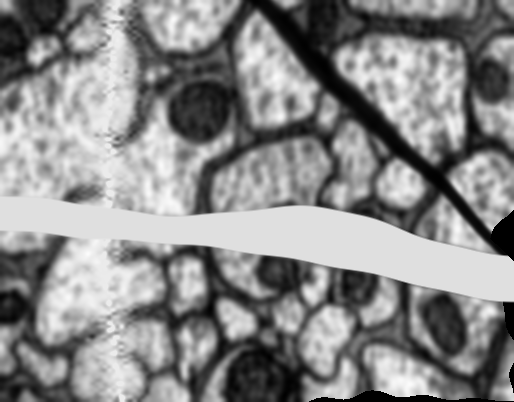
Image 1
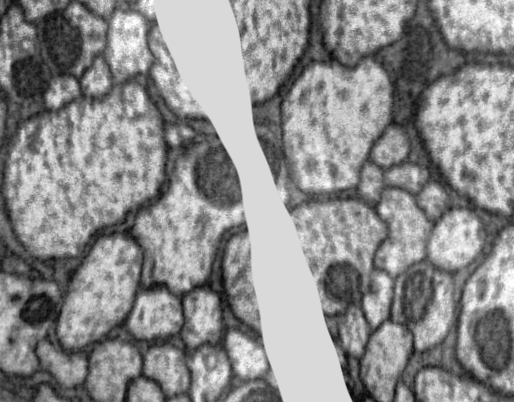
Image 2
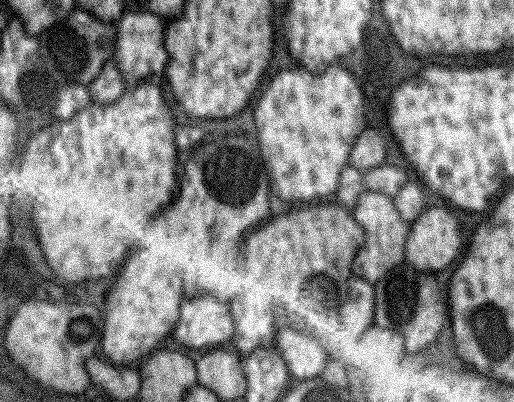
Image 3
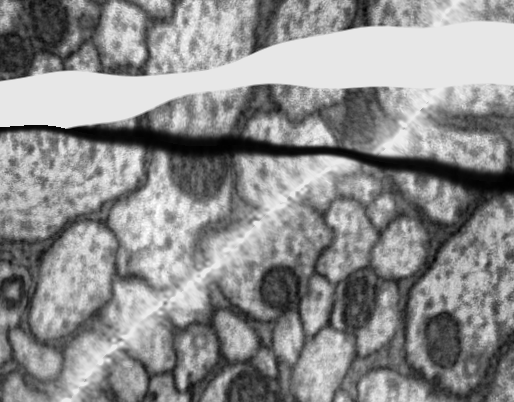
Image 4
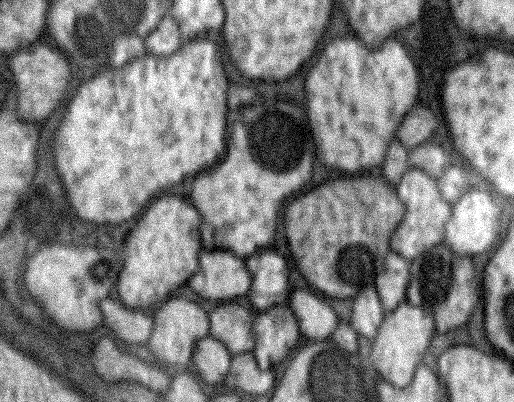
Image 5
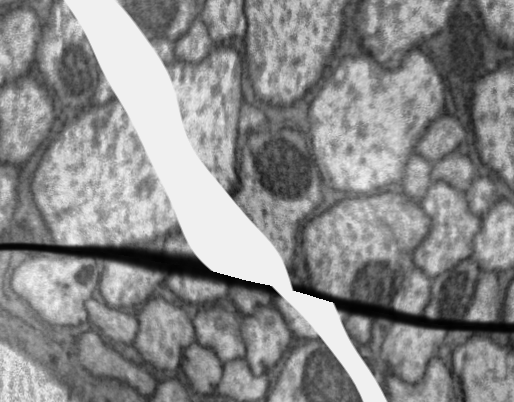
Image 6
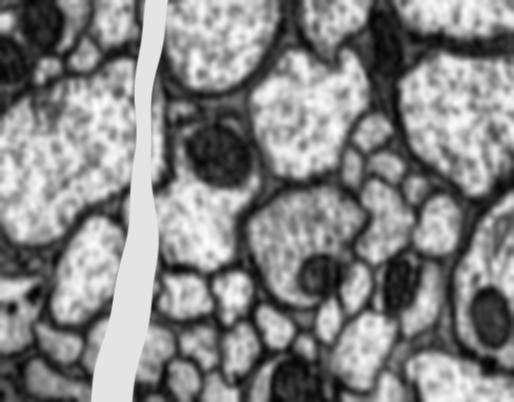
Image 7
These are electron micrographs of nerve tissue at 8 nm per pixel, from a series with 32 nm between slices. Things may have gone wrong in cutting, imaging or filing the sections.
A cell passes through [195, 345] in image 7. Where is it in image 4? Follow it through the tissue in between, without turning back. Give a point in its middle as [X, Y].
[153, 343]

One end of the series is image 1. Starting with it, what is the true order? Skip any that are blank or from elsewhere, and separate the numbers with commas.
1, 2, 3, 4, 5, 6, 7

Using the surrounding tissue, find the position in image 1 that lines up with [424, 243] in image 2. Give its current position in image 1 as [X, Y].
[371, 182]

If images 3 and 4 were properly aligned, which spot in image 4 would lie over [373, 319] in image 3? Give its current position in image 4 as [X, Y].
[329, 320]

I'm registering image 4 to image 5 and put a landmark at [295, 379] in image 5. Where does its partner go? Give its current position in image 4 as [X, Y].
[213, 401]

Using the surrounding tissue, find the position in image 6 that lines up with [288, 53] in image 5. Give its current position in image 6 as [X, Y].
[297, 76]

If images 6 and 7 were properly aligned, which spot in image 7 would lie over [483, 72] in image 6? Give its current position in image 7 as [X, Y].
[402, 68]

